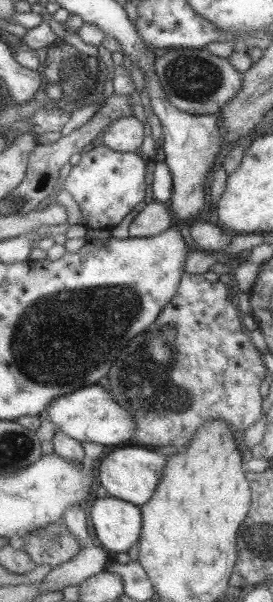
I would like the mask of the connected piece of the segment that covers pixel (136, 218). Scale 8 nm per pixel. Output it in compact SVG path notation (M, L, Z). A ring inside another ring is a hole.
M154 200L132 215L128 226L129 237L154 237L155 234L167 230L169 226L172 226L172 218L168 207L164 203Z

